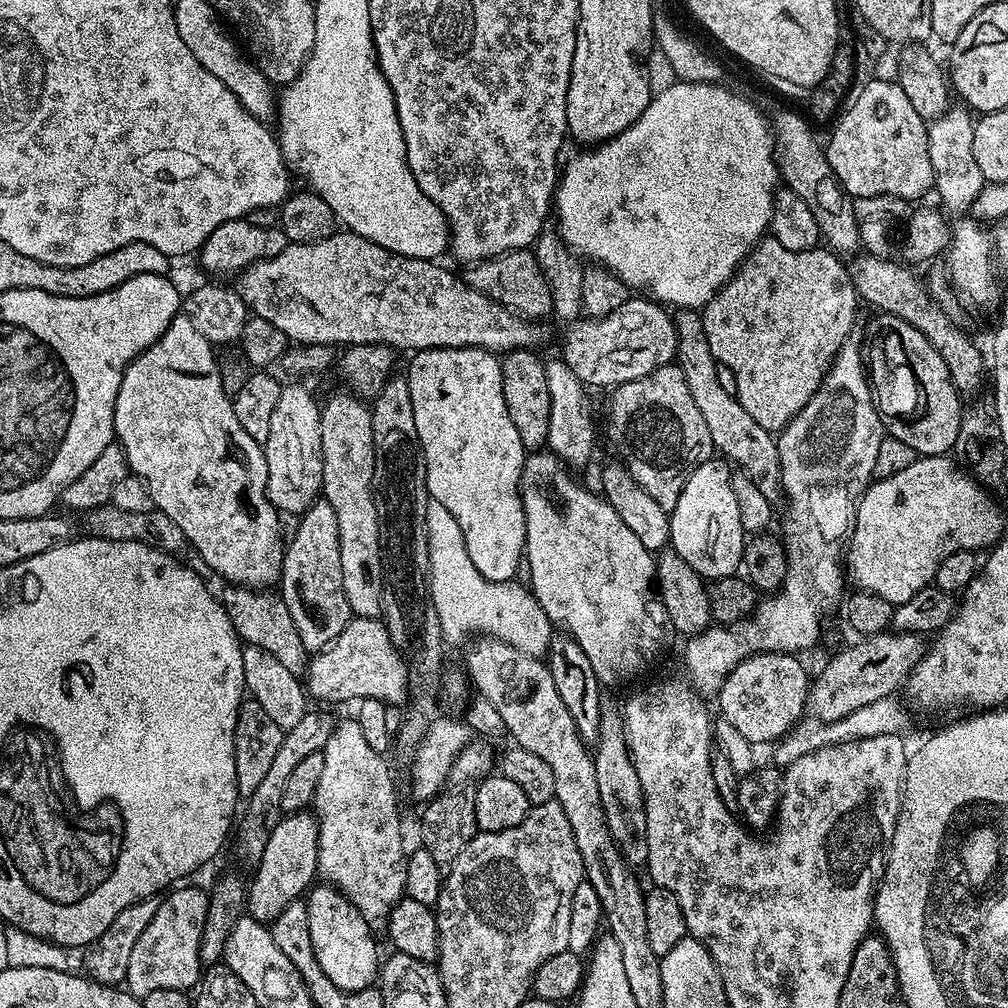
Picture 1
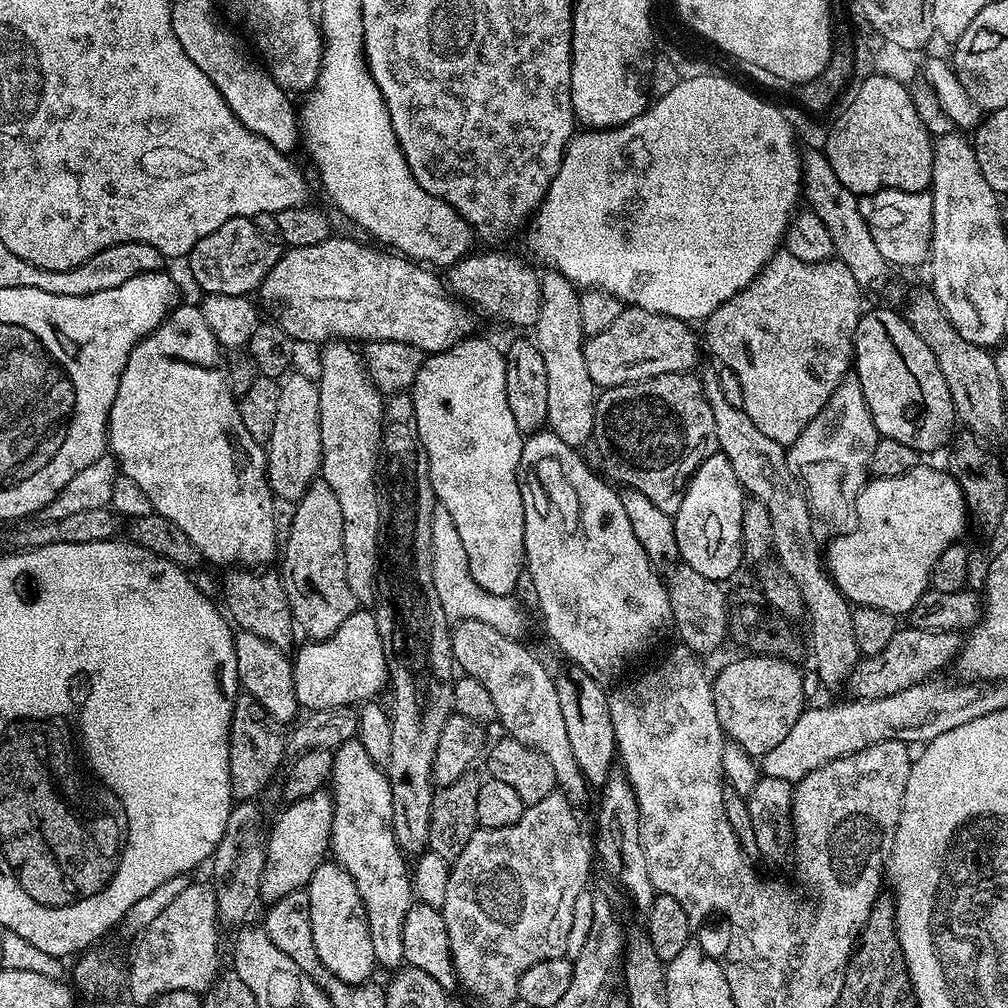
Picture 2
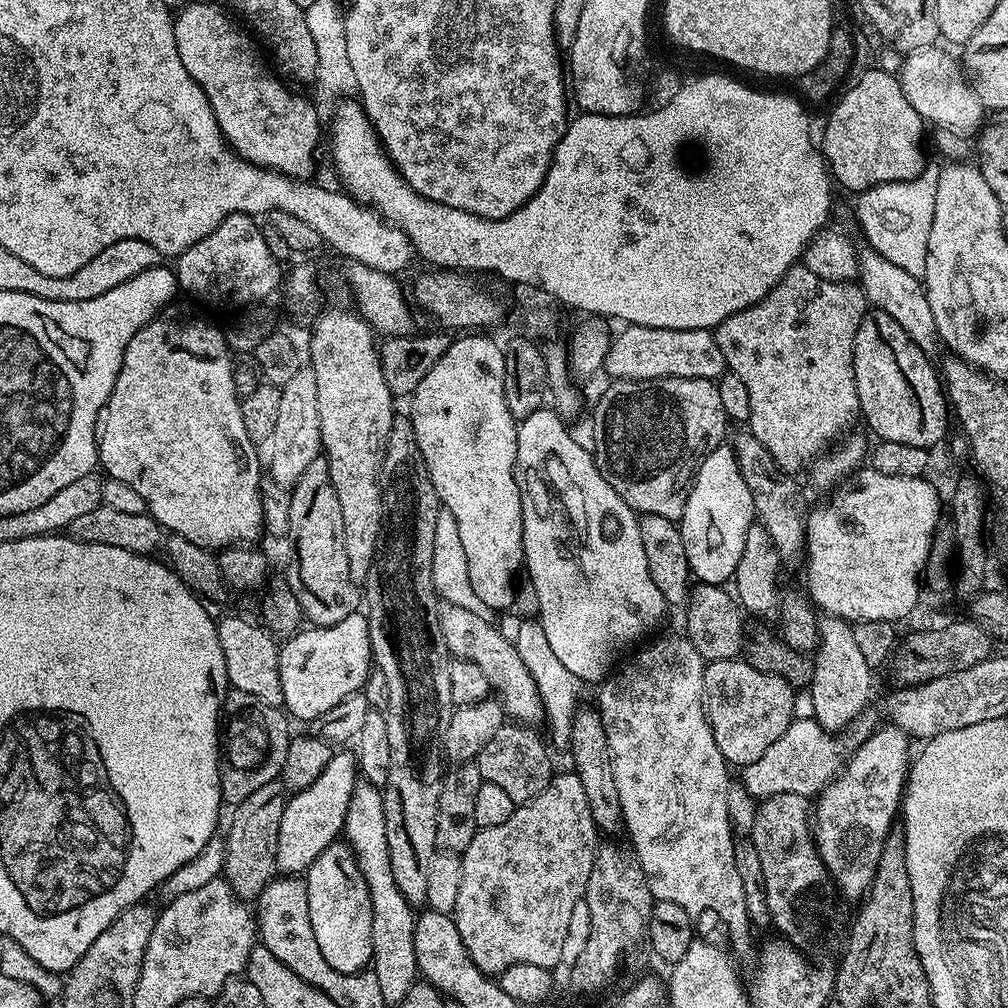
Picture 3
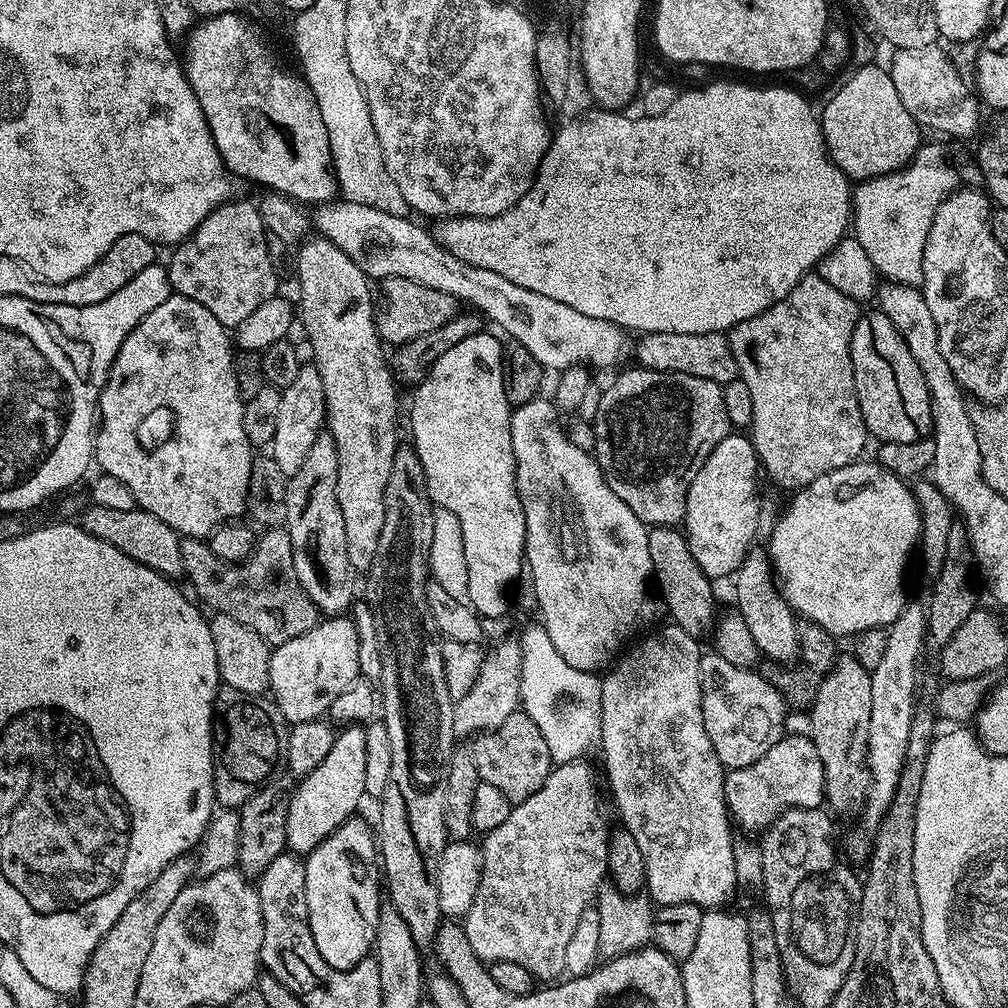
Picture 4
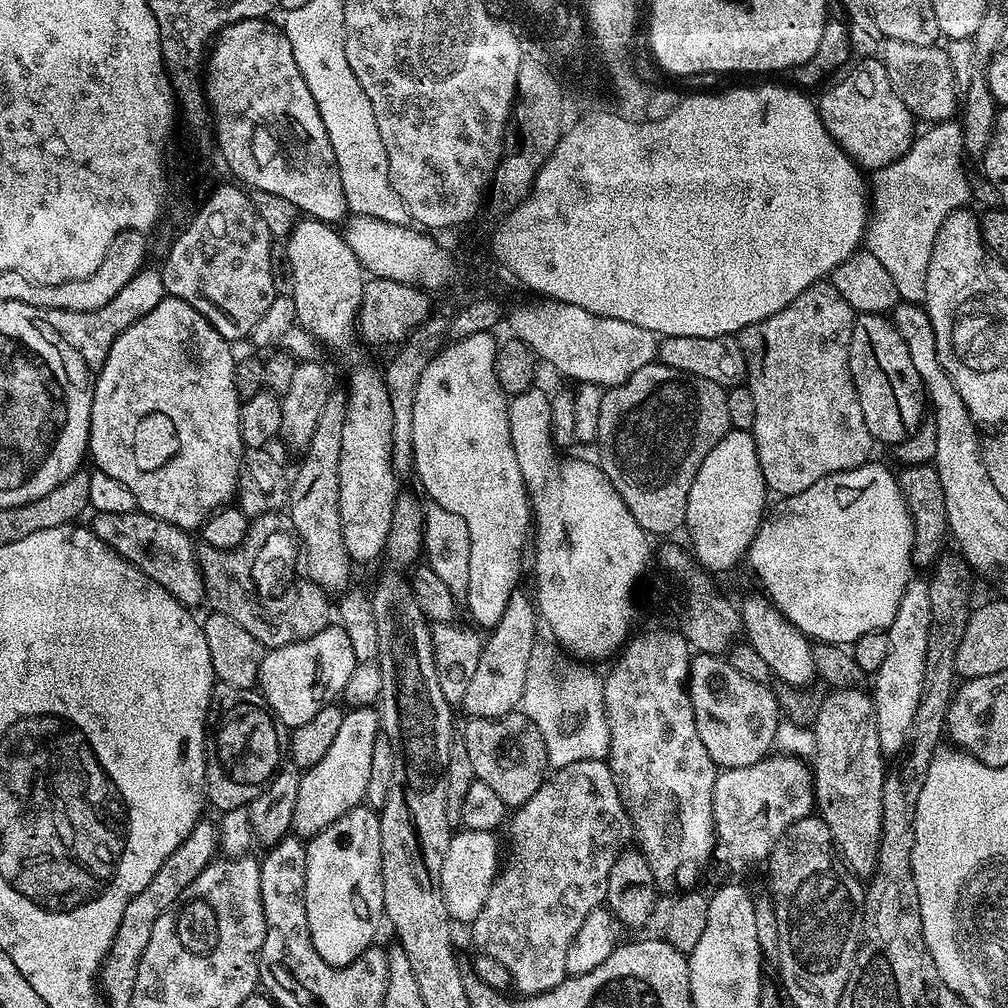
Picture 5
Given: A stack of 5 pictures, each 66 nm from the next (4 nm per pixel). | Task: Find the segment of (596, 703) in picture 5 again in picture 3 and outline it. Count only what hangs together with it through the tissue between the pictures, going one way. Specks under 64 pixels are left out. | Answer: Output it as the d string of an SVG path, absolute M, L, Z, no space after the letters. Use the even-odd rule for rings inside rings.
M537 619L524 621L518 628L514 643L522 662L530 670L535 684L539 688L539 694L544 702L546 724L552 730L553 740L560 746L565 747L570 741L570 734L574 718L579 709L578 700L581 690L584 690L583 681L571 674L570 670L559 661L547 641L546 632Z

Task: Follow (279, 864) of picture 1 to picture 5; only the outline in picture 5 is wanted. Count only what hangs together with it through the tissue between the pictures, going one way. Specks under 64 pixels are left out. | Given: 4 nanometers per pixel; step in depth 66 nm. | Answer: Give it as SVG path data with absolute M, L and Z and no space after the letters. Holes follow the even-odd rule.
M349 707L342 718L342 727L338 729L330 750L326 750L326 755L318 766L307 769L301 775L300 786L298 788L298 802L294 806L294 818L292 819L292 832L301 838L311 838L316 836L330 822L338 822L342 814L350 810L361 807L366 800L366 786L370 786L370 761L374 759L374 742L382 734L380 727L380 714L375 707L353 708Z

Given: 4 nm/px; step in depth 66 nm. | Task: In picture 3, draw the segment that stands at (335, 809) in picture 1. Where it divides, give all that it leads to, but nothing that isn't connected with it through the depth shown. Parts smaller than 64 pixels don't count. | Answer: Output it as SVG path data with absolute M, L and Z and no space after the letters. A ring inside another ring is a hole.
M371 782L357 783L350 798L350 810L346 810L343 835L360 864L370 890L372 903L372 958L370 970L378 978L385 1005L398 1006L402 998L417 983L418 973L414 958L414 926L417 913L413 905L406 902L398 882L394 880L394 870L390 864L390 850L386 840L386 814L384 813L384 793Z

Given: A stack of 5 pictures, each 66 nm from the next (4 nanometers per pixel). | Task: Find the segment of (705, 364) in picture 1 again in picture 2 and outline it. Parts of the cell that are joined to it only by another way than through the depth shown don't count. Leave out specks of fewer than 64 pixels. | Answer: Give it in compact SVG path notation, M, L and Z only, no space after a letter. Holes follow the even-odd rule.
M715 367L708 369L703 375L701 374L700 381L707 402L710 403L710 408L713 411L714 430L717 431L719 444L718 450L730 459L734 474L737 475L745 493L751 499L759 501L768 510L771 525L774 529L771 536L775 559L779 561L790 577L794 578L794 582L798 582L798 590L802 590L806 625L808 624L806 640L810 645L810 660L812 656L813 662L816 663L816 676L828 688L836 688L840 683L841 687L862 659L858 650L858 642L854 642L853 605L849 604L848 599L836 589L836 585L832 583L827 571L824 571L822 552L821 549L819 552L818 544L814 540L815 531L812 514L805 500L803 488L800 487L799 480L796 479L792 468L788 464L787 451L782 444L763 434L762 430L759 430L758 426L750 421L743 408L731 406L726 402L726 398L723 397L722 393L719 371Z

